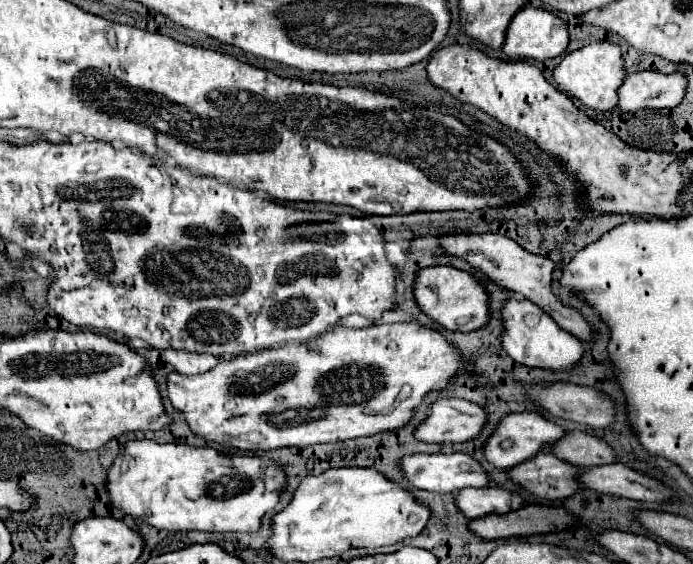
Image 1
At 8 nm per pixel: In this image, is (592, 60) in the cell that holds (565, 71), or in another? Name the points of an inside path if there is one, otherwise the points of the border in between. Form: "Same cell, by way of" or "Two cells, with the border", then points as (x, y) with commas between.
Same cell, by way of (575, 63)

